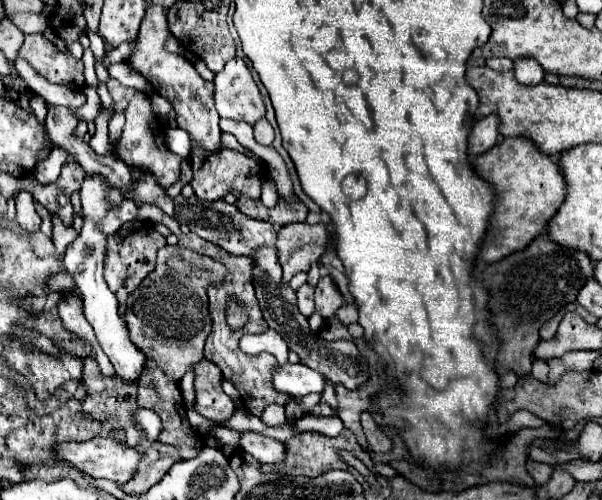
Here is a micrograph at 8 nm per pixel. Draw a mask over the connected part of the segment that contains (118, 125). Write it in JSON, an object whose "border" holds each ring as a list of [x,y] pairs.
{"border":[[[117,111],[115,115],[111,118],[109,122],[109,139],[110,139],[110,144],[112,147],[112,153],[116,155],[116,147],[118,144],[118,141],[120,139],[120,136],[122,134],[122,130],[125,124],[125,116],[122,111]]]}

